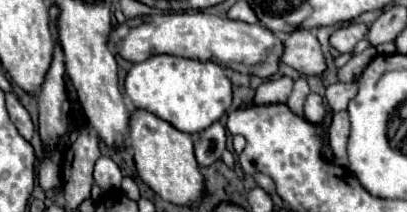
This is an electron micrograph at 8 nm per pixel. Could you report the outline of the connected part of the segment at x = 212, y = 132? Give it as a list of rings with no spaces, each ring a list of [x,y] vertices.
[[[219,121],[199,133],[193,133],[195,157],[197,157],[199,167],[209,167],[215,161],[219,161],[225,149],[225,141],[227,141],[225,127]]]

